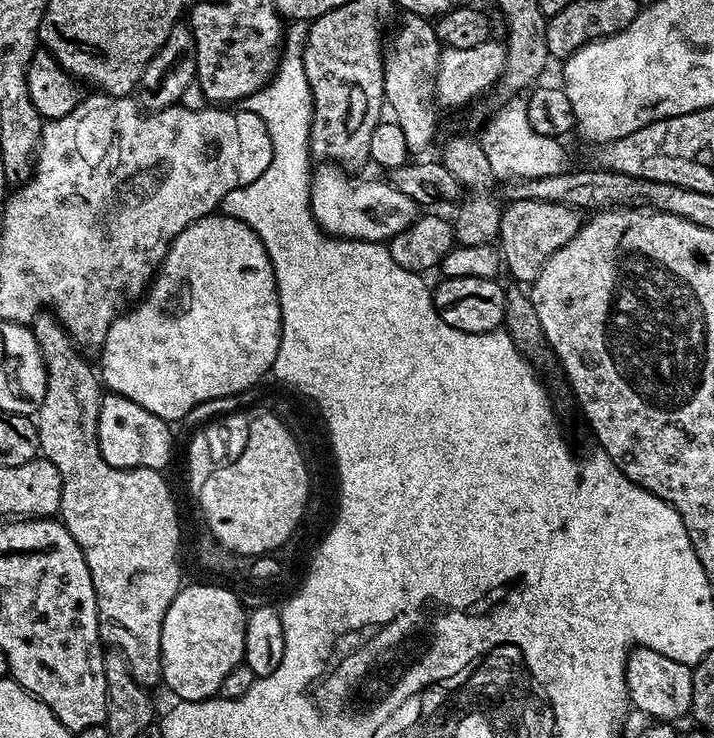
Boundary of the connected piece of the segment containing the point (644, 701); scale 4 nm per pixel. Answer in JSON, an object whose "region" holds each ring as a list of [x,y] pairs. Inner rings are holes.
{"region":[[[637,646],[628,653],[626,686],[631,707],[653,716],[653,721],[677,722],[692,711],[692,668],[682,662],[674,662],[674,658],[666,658],[666,654],[658,654],[658,650]]]}

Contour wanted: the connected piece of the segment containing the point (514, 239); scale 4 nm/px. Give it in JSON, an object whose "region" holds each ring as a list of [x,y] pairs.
{"region":[[[513,200],[500,214],[500,235],[498,247],[503,267],[521,285],[531,285],[540,273],[540,267],[580,229],[582,220],[577,209],[554,202]]]}

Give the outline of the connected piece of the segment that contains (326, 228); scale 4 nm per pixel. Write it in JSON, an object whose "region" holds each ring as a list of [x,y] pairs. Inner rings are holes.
{"region":[[[327,162],[321,163],[319,167],[320,169],[312,172],[312,213],[318,226],[328,235],[338,236],[341,240],[387,242],[416,221],[418,205],[410,198],[406,198],[406,194],[402,194],[402,190],[395,188],[391,182],[384,181],[383,184],[380,180],[360,180],[355,184],[343,167]]]}

